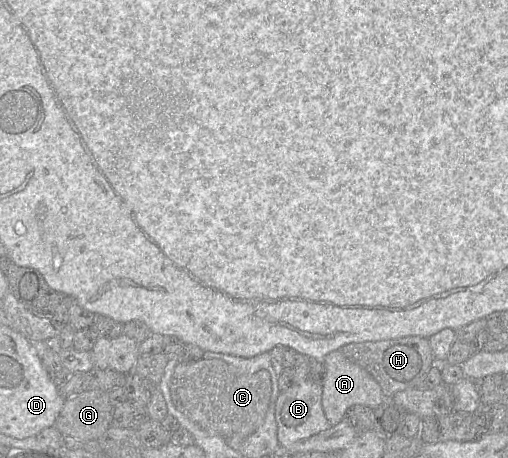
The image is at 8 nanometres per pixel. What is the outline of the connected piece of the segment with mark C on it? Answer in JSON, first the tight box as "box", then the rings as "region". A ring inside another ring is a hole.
{"box":[169,358,272,438],"region":[[[202,358],[194,362],[178,362],[170,379],[169,390],[175,408],[209,434],[223,438],[246,438],[264,422],[272,383],[266,370],[239,374],[222,360]]]}

